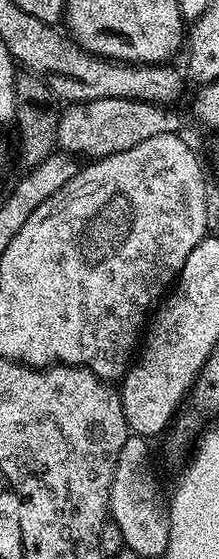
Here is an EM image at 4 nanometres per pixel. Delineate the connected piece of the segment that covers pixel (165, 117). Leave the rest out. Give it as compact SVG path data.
M98 98L94 102L68 104L60 113L56 143L77 158L99 158L131 150L134 146L167 132L179 133L184 116L172 106L126 98Z

